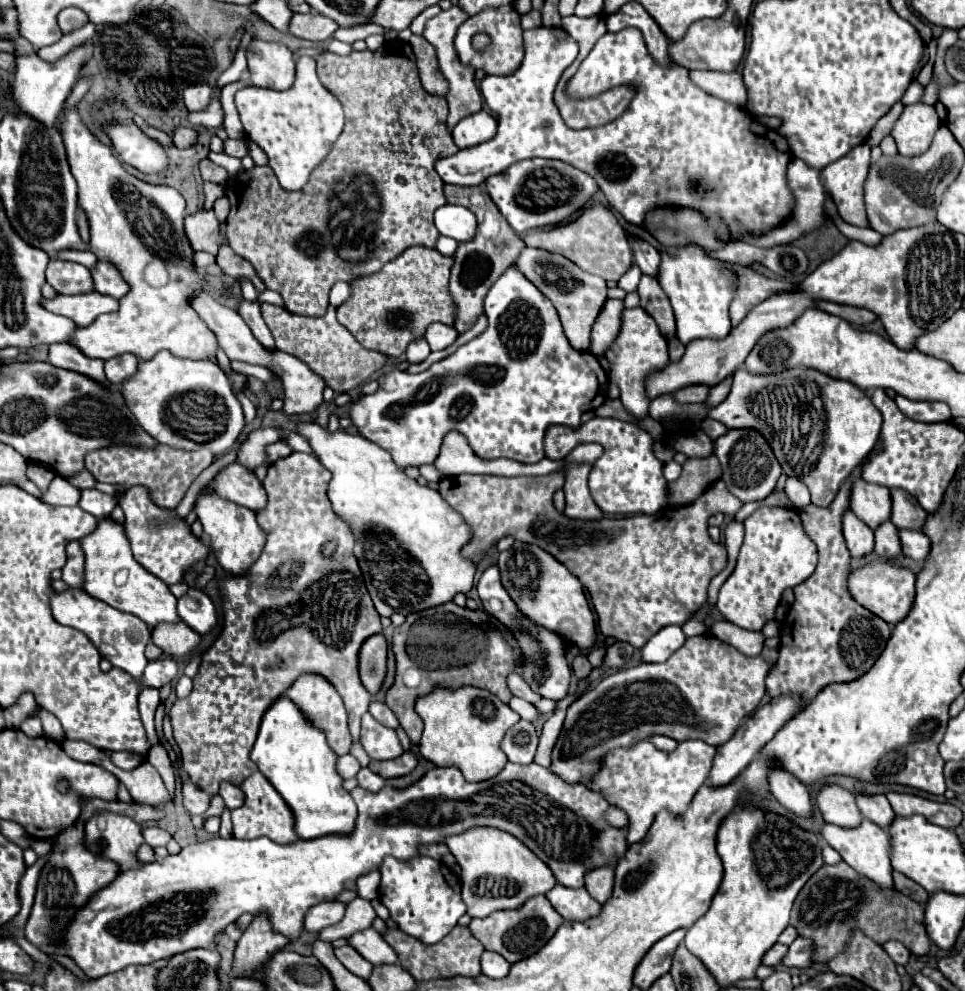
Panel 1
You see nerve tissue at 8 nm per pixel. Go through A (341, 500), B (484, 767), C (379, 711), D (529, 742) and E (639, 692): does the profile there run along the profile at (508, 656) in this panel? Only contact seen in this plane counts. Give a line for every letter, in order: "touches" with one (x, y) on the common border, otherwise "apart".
A: touches (429, 608)
B: touches (450, 688)
C: touches (392, 712)
D: apart
E: apart

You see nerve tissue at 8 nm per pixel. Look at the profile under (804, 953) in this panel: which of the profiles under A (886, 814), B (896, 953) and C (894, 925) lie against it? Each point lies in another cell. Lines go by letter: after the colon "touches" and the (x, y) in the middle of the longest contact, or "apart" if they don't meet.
A: apart
B: apart
C: touches (811, 946)

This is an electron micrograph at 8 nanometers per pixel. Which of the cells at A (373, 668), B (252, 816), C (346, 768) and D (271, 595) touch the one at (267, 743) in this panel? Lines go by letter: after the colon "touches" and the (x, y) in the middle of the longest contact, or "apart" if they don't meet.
A: apart
B: touches (282, 800)
C: touches (336, 771)
D: touches (258, 732)

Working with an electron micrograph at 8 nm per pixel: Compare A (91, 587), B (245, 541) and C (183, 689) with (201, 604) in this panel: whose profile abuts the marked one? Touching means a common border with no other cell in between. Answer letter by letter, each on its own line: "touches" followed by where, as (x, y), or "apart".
A: touches (176, 611)
B: apart
C: apart

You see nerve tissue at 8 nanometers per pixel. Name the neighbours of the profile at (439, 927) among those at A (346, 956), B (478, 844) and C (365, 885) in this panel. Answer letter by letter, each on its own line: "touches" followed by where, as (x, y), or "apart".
A: apart
B: touches (461, 894)
C: touches (379, 882)

